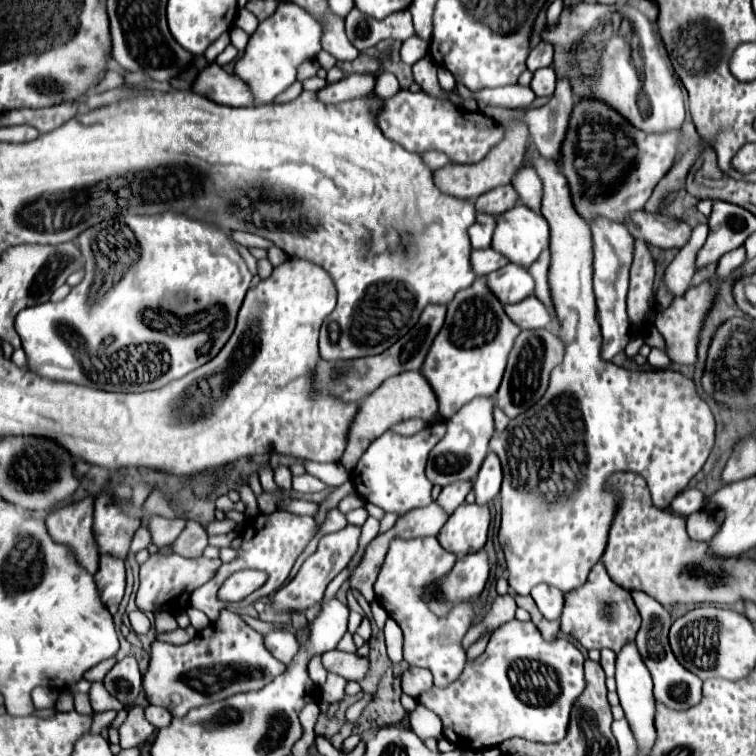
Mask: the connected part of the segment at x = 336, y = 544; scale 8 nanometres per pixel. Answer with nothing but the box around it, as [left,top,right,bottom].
[273,525,361,611]

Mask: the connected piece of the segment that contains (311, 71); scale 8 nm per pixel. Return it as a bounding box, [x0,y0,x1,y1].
[297,59,319,81]

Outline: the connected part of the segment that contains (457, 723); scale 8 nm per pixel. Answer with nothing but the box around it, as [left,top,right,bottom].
[417,619,585,751]

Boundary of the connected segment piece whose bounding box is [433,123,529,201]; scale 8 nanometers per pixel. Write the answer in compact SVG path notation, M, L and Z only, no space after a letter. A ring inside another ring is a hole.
M505 123L505 127L507 127L505 139L497 147L493 147L493 151L489 151L489 155L483 161L479 161L475 165L447 163L445 167L433 171L433 179L439 187L439 191L445 191L445 195L473 201L479 195L483 195L485 191L491 191L499 185L509 185L513 179L513 171L517 171L517 167L521 167L521 163L523 163L525 147L529 143L529 133L523 123Z

